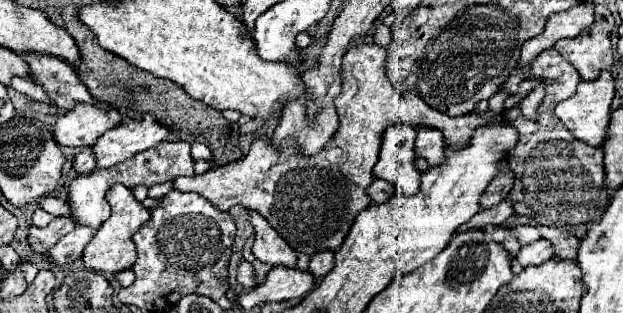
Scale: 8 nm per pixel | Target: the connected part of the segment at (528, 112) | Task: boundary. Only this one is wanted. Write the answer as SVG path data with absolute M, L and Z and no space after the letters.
M539 81L519 103L517 103L517 107L519 107L519 111L523 113L523 117L527 117L527 119L539 119L539 105L541 105L541 101L543 101L543 97L545 97L545 83L543 81Z

